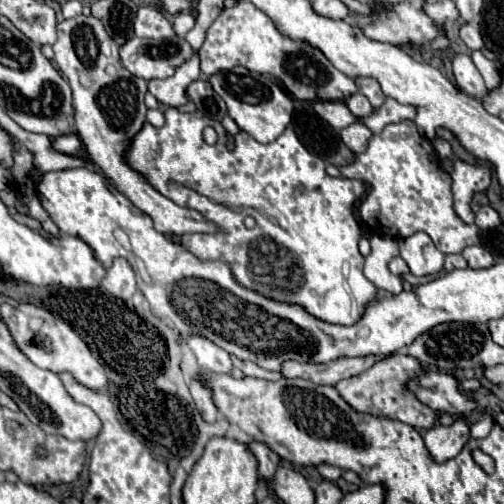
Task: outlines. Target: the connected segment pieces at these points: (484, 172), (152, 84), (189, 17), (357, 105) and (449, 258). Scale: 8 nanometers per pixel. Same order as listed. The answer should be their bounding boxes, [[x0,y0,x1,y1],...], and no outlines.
[[451,158,491,224],[149,54,199,106],[173,12,195,38],[345,94,373,116],[445,254,467,272]]

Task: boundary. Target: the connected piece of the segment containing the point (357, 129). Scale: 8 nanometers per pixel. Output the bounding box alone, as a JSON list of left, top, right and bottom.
[339,124,373,154]

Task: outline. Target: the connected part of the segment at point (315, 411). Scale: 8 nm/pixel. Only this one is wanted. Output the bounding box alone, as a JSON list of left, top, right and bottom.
[197,372,425,494]

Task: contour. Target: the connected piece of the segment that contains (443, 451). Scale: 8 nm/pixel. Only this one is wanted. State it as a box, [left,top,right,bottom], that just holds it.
[423,418,469,462]

